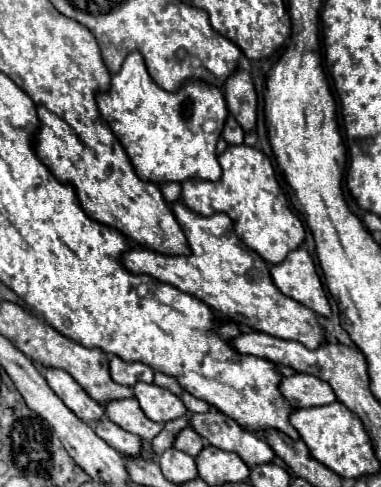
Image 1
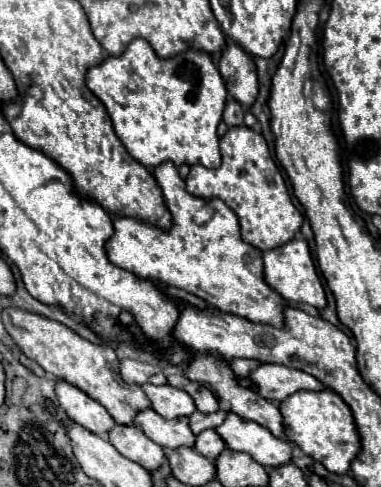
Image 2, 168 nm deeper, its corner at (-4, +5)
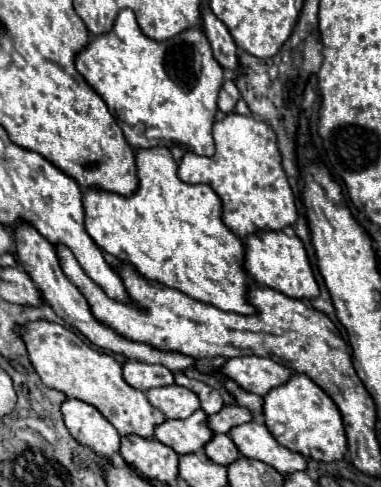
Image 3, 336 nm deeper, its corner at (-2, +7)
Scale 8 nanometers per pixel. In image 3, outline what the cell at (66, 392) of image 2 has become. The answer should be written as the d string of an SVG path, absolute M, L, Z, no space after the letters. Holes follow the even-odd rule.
M66 398L62 402L62 416L70 434L84 446L92 448L98 456L110 456L120 448L120 434L116 428L88 402Z

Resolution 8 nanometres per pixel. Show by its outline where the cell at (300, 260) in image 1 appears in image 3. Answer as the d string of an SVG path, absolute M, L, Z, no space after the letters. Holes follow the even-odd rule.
M258 232L254 236L248 236L244 268L256 284L278 290L290 298L314 300L320 294L310 262L308 262L308 256L306 256L306 250L298 236L288 236L286 232Z

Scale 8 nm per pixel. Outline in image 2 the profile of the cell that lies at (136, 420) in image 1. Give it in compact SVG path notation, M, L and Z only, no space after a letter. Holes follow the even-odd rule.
M148 408L136 416L136 426L140 426L142 432L150 440L154 440L156 444L160 444L164 448L194 446L194 442L196 442L196 434L190 430L186 416L166 420L160 414L156 414L152 408Z

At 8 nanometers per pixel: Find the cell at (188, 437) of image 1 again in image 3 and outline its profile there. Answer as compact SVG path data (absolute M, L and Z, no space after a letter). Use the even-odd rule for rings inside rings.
M214 434L210 438L210 442L206 442L204 452L210 460L214 460L216 464L222 464L222 466L234 462L240 456L238 448L234 446L234 442L226 434Z

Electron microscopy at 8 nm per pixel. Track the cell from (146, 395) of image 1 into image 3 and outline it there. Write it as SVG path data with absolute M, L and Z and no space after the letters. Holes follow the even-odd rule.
M162 386L162 388L150 388L146 392L152 406L156 406L160 412L164 412L166 418L188 418L194 410L200 408L200 400L194 392L182 386Z

